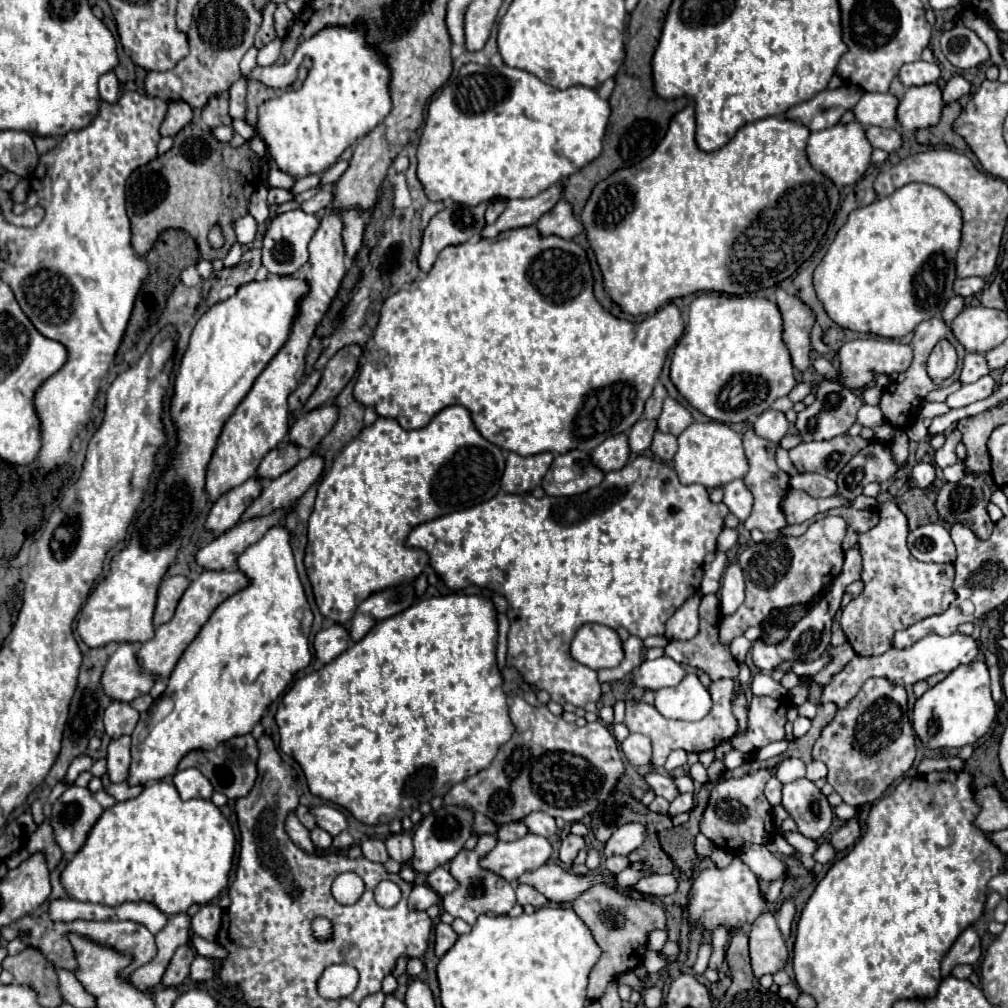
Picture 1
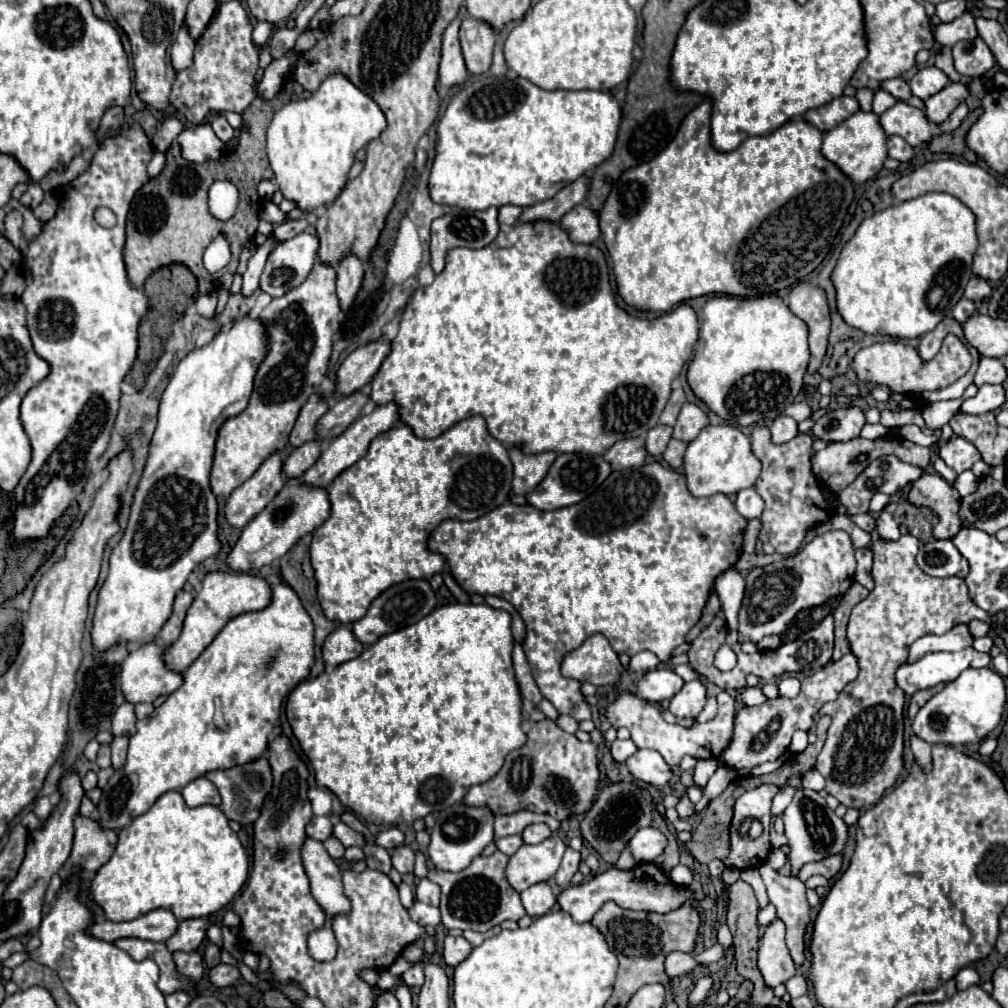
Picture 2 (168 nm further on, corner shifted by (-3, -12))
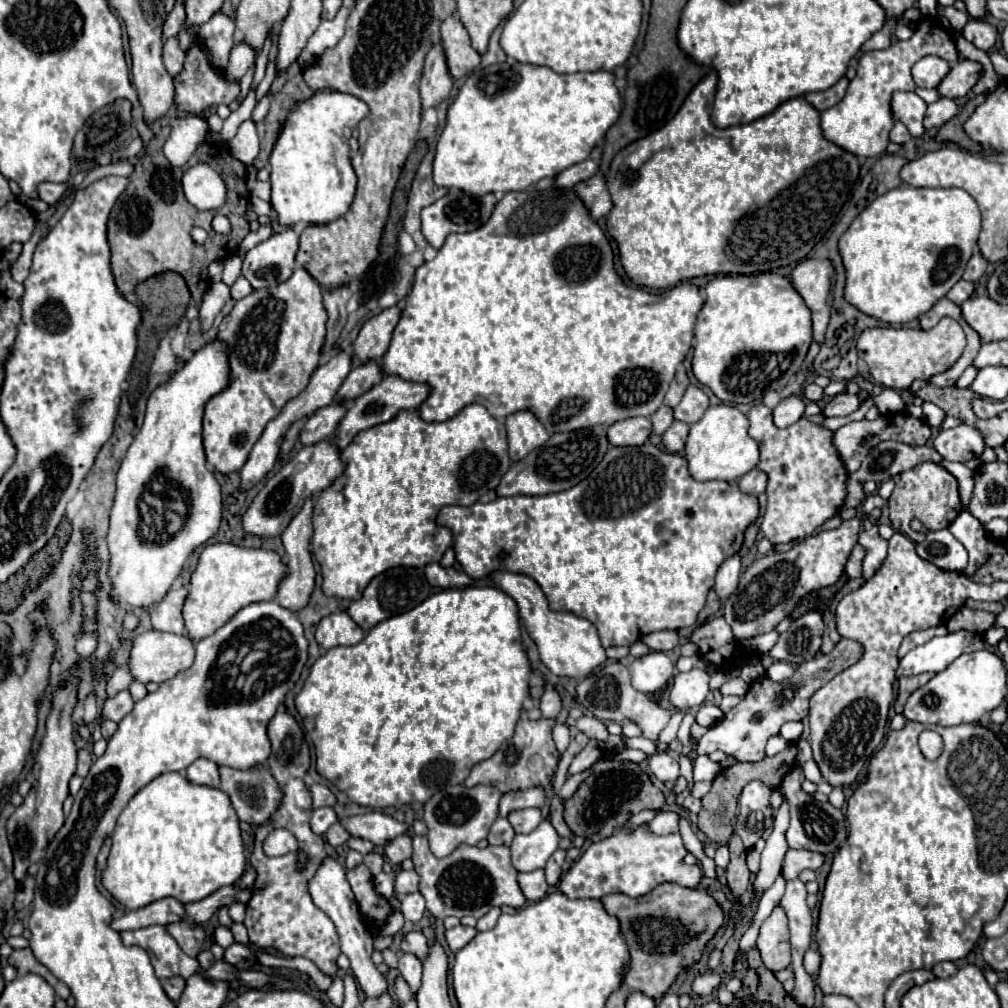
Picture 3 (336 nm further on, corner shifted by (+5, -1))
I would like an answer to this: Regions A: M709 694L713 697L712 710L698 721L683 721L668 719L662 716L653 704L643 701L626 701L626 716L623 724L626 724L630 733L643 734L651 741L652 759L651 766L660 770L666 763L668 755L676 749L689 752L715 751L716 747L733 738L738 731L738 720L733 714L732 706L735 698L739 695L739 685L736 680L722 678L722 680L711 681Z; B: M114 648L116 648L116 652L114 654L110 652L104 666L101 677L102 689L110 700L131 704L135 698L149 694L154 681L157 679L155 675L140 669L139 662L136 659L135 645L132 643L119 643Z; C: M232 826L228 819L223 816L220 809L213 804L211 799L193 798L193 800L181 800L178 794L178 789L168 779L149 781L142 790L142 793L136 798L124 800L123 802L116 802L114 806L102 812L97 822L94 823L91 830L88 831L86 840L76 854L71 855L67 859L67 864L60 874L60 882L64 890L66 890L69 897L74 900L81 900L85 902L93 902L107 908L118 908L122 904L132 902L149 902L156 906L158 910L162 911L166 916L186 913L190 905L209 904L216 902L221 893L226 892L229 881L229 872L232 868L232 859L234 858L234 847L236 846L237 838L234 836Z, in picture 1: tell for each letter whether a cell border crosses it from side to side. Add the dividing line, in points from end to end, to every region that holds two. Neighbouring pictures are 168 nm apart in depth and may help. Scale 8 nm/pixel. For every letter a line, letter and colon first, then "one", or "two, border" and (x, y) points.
A: one
B: one
C: one

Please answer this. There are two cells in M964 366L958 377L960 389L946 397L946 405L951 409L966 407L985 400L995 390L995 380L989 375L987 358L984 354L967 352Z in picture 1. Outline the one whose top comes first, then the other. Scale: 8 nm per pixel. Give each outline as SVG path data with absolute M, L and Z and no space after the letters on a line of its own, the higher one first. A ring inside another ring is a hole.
M967 352L965 356L964 366L962 366L962 372L960 372L958 377L960 385L976 382L979 378L989 375L990 369L984 354Z
M986 375L978 381L960 385L960 389L946 397L946 405L951 409L966 407L969 404L985 400L995 390L995 380Z

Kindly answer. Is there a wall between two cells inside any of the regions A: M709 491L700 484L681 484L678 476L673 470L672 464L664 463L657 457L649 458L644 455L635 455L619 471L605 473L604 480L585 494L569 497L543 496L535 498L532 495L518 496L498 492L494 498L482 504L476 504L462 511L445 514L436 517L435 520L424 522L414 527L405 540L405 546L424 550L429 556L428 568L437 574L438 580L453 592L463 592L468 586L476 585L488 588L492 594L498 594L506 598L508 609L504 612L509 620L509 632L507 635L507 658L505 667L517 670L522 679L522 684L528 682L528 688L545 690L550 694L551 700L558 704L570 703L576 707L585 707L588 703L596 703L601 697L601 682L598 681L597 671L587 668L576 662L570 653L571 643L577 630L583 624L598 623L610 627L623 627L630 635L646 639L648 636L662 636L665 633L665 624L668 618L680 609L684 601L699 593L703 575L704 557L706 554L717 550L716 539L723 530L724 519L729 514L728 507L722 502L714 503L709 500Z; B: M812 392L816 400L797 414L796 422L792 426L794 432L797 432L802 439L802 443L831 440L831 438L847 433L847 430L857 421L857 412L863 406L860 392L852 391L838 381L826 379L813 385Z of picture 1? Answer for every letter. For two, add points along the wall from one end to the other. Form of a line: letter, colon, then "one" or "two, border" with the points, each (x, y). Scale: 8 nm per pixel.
A: one
B: one

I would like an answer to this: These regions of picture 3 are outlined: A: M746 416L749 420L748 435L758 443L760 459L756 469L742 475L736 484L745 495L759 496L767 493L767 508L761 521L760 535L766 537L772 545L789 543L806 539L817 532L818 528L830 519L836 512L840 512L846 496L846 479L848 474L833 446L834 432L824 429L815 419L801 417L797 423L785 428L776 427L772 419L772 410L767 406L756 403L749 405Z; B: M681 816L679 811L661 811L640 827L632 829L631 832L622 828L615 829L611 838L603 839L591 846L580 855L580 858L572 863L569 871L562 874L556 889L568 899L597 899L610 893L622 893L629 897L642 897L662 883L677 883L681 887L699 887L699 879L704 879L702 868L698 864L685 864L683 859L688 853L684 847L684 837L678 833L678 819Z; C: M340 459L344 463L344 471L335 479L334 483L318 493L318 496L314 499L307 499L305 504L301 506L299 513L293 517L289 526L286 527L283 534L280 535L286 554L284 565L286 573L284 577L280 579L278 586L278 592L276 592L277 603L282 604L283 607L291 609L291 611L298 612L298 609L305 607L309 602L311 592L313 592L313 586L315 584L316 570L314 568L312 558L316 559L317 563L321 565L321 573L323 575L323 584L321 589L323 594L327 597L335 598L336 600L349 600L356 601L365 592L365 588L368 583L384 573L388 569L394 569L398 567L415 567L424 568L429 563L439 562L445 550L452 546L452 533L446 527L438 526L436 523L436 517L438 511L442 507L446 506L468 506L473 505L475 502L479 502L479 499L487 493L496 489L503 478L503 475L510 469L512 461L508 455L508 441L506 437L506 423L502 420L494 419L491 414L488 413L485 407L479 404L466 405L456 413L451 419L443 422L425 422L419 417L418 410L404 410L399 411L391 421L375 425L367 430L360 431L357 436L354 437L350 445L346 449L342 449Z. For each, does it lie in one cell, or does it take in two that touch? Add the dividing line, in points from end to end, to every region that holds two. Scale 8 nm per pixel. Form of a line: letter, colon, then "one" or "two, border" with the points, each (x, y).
A: two, border (756, 469), (758, 468), (766, 476), (766, 491)
B: two, border (646, 824), (646, 828), (655, 835), (677, 833)
C: two, border (313, 499), (311, 513), (312, 534), (309, 539), (309, 552), (313, 556)

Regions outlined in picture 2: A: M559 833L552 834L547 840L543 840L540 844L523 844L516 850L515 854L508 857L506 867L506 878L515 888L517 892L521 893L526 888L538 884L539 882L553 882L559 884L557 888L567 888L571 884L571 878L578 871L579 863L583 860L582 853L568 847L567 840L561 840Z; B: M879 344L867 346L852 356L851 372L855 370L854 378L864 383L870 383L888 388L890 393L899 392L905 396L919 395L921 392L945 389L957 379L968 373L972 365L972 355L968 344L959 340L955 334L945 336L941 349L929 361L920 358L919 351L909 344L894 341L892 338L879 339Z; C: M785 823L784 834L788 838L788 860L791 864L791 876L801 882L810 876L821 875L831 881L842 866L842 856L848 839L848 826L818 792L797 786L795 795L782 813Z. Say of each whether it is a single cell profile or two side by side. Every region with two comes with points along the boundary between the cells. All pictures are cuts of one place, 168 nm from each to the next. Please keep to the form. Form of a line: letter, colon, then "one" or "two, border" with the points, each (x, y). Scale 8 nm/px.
A: two, border (567, 846), (560, 863), (552, 880)
B: one
C: two, border (840, 855), (836, 853), (817, 861), (808, 861), (798, 870), (797, 876)

